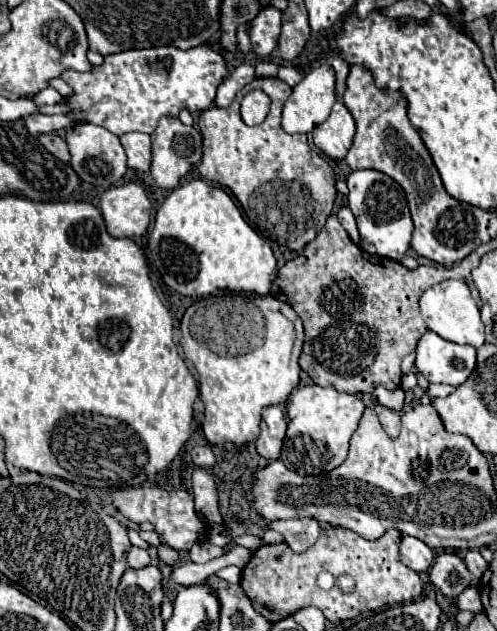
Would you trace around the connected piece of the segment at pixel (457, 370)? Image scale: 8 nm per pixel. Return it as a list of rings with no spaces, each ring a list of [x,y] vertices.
[[[427,330],[415,350],[415,368],[429,382],[461,386],[475,368],[475,348],[443,340]]]

